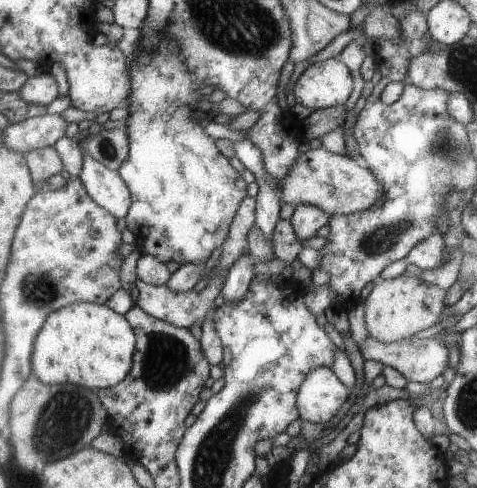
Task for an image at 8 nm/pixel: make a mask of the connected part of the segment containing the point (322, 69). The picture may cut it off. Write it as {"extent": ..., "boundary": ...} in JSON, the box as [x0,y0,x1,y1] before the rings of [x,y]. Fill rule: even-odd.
{"extent":[293,57,352,109],"boundary":[[[339,57],[315,62],[301,74],[293,92],[295,103],[308,109],[344,105],[352,93],[352,75]]]}

